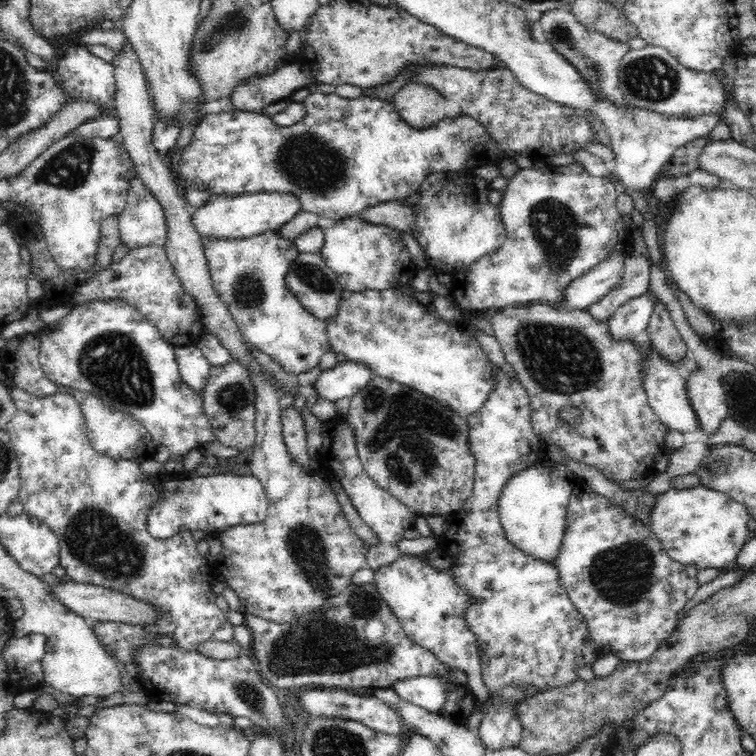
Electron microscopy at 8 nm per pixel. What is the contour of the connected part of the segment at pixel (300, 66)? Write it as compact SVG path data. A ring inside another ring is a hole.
M298 61L264 78L248 79L248 82L238 84L229 98L232 99L235 111L260 113L269 104L304 89L306 84L315 86L318 82L312 77L310 65Z

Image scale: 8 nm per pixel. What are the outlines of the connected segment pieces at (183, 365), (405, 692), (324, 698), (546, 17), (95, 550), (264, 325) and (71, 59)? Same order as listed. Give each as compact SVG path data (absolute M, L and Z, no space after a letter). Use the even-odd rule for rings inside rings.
M197 344L174 347L178 369L182 375L182 381L196 390L199 394L206 389L208 374L211 369L210 362L202 354L202 349Z
M448 668L442 675L426 675L412 677L406 680L400 680L392 684L392 691L400 695L402 701L408 701L412 705L420 706L422 709L426 709L430 712L439 712L440 708L444 706L446 702L446 696L448 696L450 687L464 687L468 682L468 676L466 673L461 672L457 668Z
M321 687L306 690L298 697L300 708L308 713L308 718L314 718L319 716L330 717L346 717L346 719L354 719L358 722L363 722L378 733L386 733L391 736L398 736L400 734L406 734L406 728L402 717L387 704L384 704L382 700L375 697L373 694L360 696L353 690L340 689L339 687Z
M548 10L542 15L540 22L544 35L554 51L566 57L602 99L610 99L622 108L626 100L619 89L619 70L622 57L631 49L628 43L610 39L606 35L602 36L602 33L596 34L596 31L580 24L570 10Z
M8 378L4 384L9 388L16 405L13 419L5 429L18 457L21 488L17 500L22 503L24 513L46 523L58 536L59 565L76 583L94 584L115 592L130 593L134 598L150 601L159 612L157 622L150 625L150 628L99 622L93 628L98 641L114 659L118 659L120 663L132 662L138 669L134 653L138 652L138 647L153 641L152 637L157 635L174 639L175 647L182 647L185 652L196 652L197 644L212 640L215 632L227 620L227 612L222 612L216 605L217 596L210 586L210 581L217 576L214 567L198 553L197 542L192 537L190 528L182 528L171 537L154 537L150 535L146 524L148 512L161 500L163 475L145 473L136 461L109 458L92 448L83 412L79 402L71 395L57 393L40 398L14 387Z
M268 229L251 237L206 237L200 236L209 268L210 283L219 295L219 300L230 311L244 340L264 354L272 357L287 373L302 374L312 370L320 362L321 356L330 352L330 339L326 332L326 321L312 315L298 299L294 291L286 285L286 274L290 264L300 256L294 240L282 237L278 230Z
M86 45L70 46L58 60L62 88L72 99L110 104L114 107L115 76L113 64L88 51Z

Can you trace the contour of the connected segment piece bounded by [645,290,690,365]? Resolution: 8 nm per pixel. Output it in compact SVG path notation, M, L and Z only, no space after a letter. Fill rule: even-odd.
M651 290L647 292L652 293L652 297L654 297L654 312L652 312L645 328L651 342L651 348L662 358L678 365L682 358L690 354L689 348L683 341L668 309Z

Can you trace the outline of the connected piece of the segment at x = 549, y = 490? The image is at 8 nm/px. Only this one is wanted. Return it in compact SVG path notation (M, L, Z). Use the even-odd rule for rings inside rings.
M548 458L532 464L524 471L512 476L502 488L498 499L499 519L507 540L516 548L543 562L552 562L558 556L566 532L567 508L571 493L575 487L582 483L581 479L574 474L563 462L552 462Z

